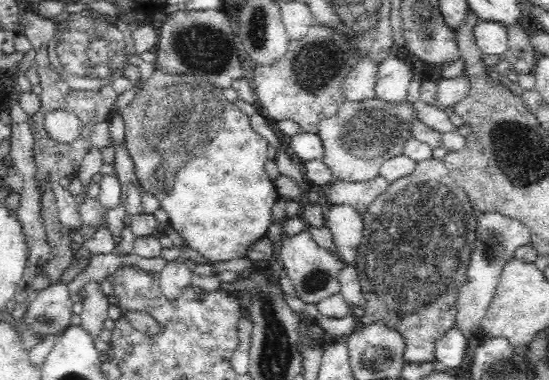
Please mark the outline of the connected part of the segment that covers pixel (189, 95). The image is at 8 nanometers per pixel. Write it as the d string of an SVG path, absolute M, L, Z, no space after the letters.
M155 71L155 74L141 93L135 96L135 99L121 111L121 119L125 124L124 150L131 160L133 177L139 184L143 193L155 198L158 206L168 215L168 223L177 231L185 244L193 247L210 263L229 263L239 257L249 255L251 247L267 236L267 228L271 225L271 208L278 199L273 181L271 181L265 171L265 163L269 161L267 155L267 140L257 134L249 123L249 117L241 112L241 109L235 103L229 103L223 96L222 89L215 85L206 83L193 75L175 75L169 76L161 71Z

